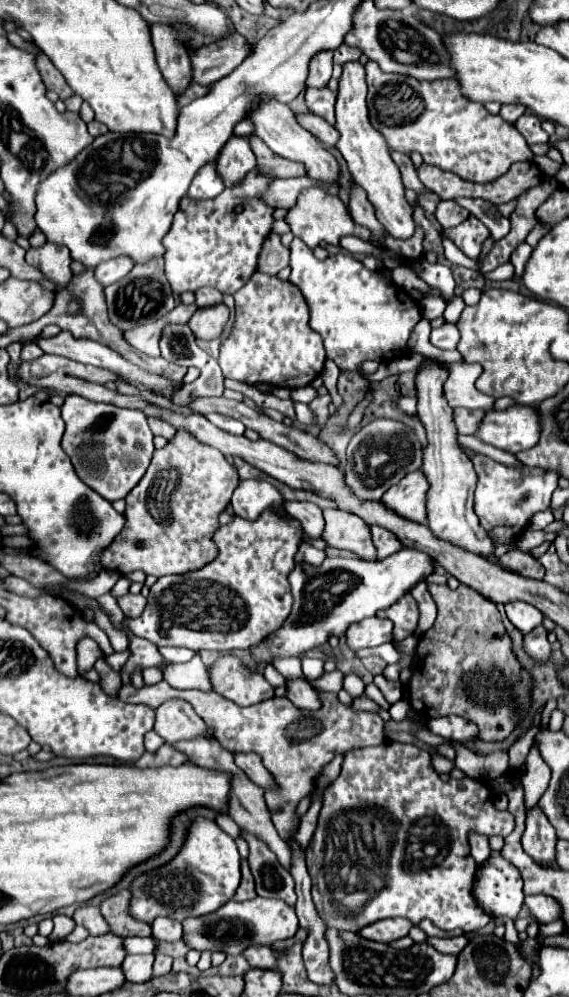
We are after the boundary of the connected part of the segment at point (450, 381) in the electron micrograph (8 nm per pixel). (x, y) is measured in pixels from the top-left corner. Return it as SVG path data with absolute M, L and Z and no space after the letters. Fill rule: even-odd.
M448 363L446 367L448 367L448 379L444 381L444 397L446 397L446 401L448 401L448 405L452 409L456 409L456 407L484 409L484 411L492 409L492 407L486 407L486 405L488 405L488 401L492 401L492 405L494 405L494 399L488 397L488 395L484 395L484 393L480 393L474 387L474 379L478 379L480 373L482 373L482 369L480 369L478 363L472 363L472 365L470 363Z

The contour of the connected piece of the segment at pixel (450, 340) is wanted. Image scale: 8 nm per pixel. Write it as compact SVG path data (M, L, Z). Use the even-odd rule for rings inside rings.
M444 323L440 329L432 329L432 335L430 335L430 343L438 349L456 349L458 339L460 339L460 333L452 323Z

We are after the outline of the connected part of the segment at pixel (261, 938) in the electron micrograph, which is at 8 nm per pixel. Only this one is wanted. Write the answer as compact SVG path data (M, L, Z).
M256 897L250 901L228 901L214 913L204 917L186 917L184 925L184 945L196 951L222 951L226 955L242 955L244 949L252 945L268 945L276 941L284 941L296 935L298 931L298 917L294 907L286 905L278 899L264 899Z

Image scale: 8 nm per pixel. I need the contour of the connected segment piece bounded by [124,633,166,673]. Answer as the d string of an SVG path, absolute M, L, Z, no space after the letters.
M128 633L128 637L130 637L132 657L124 665L126 673L132 673L136 667L158 667L158 665L166 663L166 659L158 651L158 645L152 645L150 641L134 637L132 633Z

